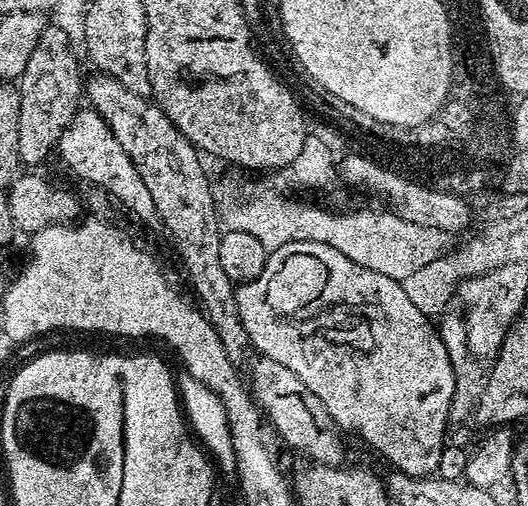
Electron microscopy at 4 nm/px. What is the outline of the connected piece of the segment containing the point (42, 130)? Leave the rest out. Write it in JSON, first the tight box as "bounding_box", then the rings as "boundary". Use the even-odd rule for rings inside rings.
{"bounding_box":[18,26,82,165],"boundary":[[[45,26],[42,37],[38,37],[38,45],[34,45],[34,53],[30,53],[30,61],[26,61],[26,69],[19,77],[18,86],[20,88],[20,120],[18,121],[20,162],[24,165],[40,163],[51,151],[53,154],[54,148],[59,144],[60,134],[70,125],[70,121],[82,103],[80,63],[76,60],[76,55],[72,52],[72,43],[62,28]]]}

